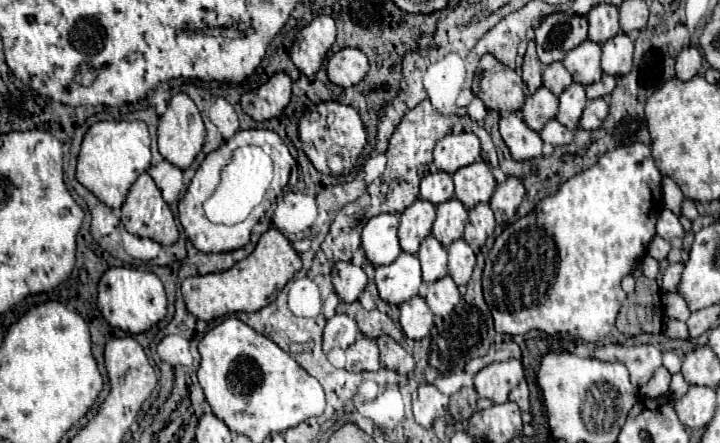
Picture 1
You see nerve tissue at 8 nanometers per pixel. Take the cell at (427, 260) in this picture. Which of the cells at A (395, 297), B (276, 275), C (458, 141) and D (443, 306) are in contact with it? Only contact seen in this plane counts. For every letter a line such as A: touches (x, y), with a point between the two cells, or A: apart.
A: touches (420, 267)
B: apart
C: apart
D: touches (437, 279)

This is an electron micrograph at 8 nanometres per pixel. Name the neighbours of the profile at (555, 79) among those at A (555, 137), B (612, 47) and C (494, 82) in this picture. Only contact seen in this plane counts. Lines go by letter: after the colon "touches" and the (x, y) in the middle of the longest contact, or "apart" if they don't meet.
A: apart
B: apart
C: apart

